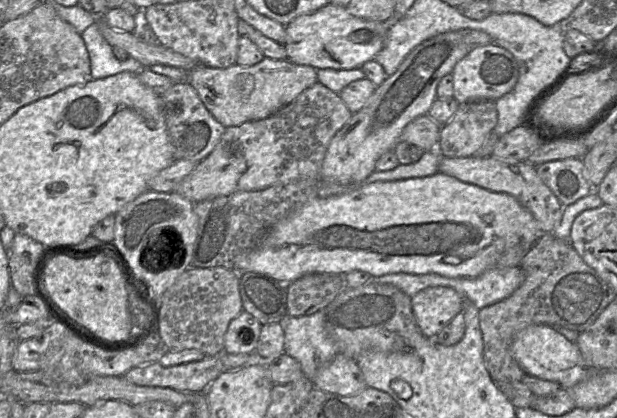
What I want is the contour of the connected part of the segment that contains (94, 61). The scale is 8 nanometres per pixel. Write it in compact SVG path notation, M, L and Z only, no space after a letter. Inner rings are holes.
M97 23L91 24L80 35L89 55L92 80L103 79L121 72L138 73L146 69L132 57L118 61L113 55L112 47L102 37Z

